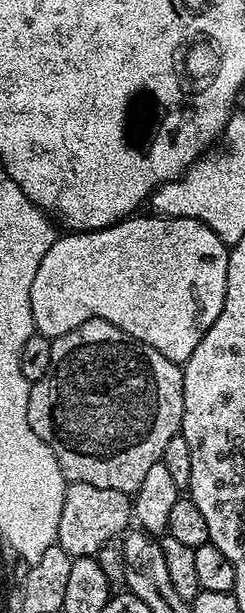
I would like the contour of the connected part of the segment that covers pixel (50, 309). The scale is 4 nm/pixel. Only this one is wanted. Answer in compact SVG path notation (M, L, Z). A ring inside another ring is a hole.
M133 214L97 232L61 235L54 246L46 250L46 258L42 258L38 274L34 274L34 286L30 286L30 310L39 335L55 338L87 320L105 320L146 346L154 346L158 354L176 364L183 365L190 354L194 354L194 346L202 342L206 330L210 330L218 314L222 314L229 249L201 220L140 215Z

